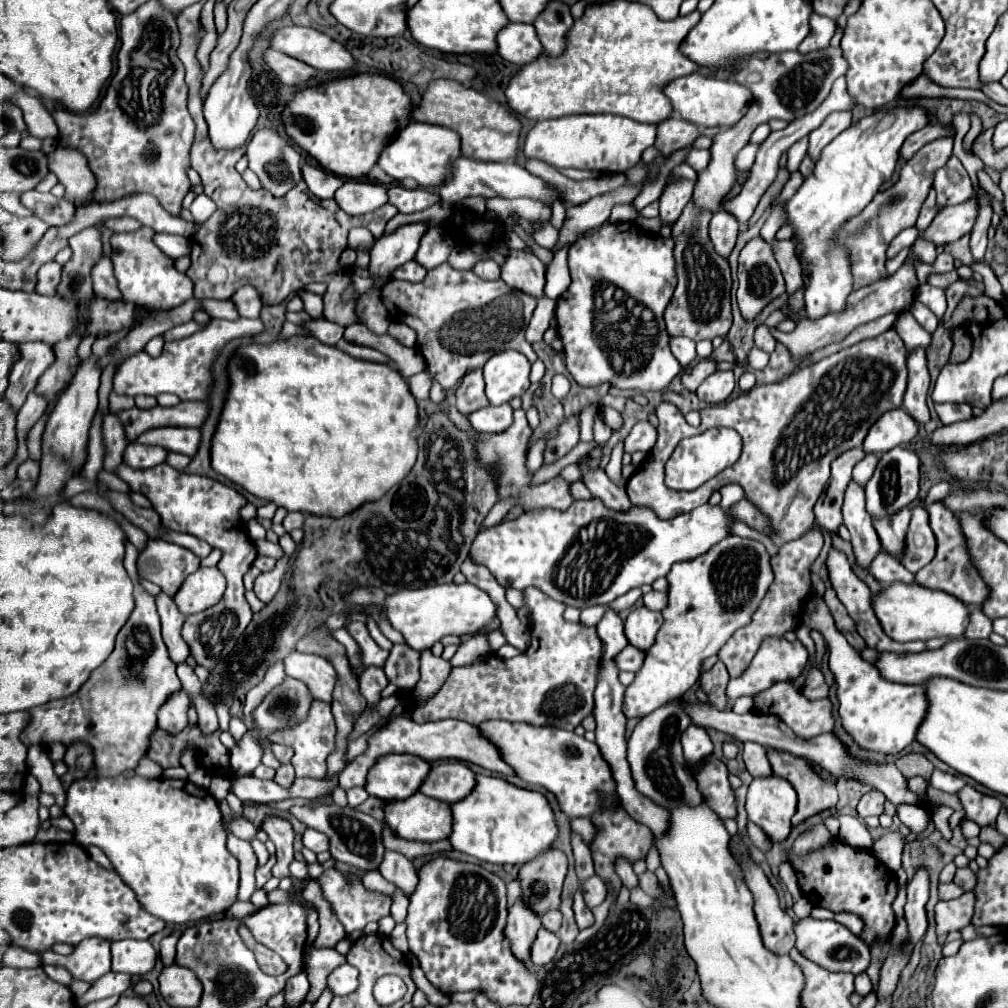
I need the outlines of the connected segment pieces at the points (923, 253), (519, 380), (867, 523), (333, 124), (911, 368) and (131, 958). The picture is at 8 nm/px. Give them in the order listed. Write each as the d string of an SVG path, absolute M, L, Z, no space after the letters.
M919 237L916 240L916 245L912 247L912 251L920 257L920 261L924 263L932 263L936 259L936 247L932 247L932 243L926 243L926 240Z
M504 351L492 355L484 365L486 397L492 405L508 403L530 387L530 363L520 351Z
M850 481L844 493L842 503L842 517L844 525L848 527L852 535L852 549L858 559L858 563L868 569L872 559L876 557L876 551L880 551L880 539L876 535L876 529L872 525L872 519L866 511L866 499L864 499L864 487L856 481Z
M356 73L298 91L280 113L280 121L286 135L324 169L358 179L376 165L384 143L412 121L410 111L412 101L398 81L378 73Z
M914 349L908 355L908 389L904 395L904 409L918 423L926 423L930 419L930 411L926 405L930 389L930 375L926 367L926 351Z
M122 939L110 945L112 971L122 971L130 975L144 975L156 965L156 951L150 941Z

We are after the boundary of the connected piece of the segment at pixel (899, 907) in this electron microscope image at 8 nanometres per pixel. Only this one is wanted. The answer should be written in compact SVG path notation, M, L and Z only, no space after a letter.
M907 884L899 888L898 895L896 896L896 899L894 900L892 904L892 908L897 920L904 917L904 906L907 901L907 892L906 892L907 886L906 885Z

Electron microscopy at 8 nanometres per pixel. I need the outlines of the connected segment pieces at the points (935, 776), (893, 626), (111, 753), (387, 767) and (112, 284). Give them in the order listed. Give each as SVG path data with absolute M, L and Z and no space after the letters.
M934 771L932 773L932 779L930 779L930 785L940 789L940 791L946 791L946 793L958 793L966 783L962 777L958 775L950 775L950 773L942 773L942 771Z
M890 583L872 599L874 613L886 631L888 637L894 641L916 641L916 639L934 639L934 637L960 637L964 633L964 625L968 621L970 609L956 597L928 589L918 583Z
M132 543L126 547L124 565L134 579L136 607L128 623L120 629L114 651L96 671L92 671L90 679L84 687L80 687L80 691L76 691L76 695L56 699L44 707L28 709L30 719L20 735L26 747L48 747L48 743L62 743L68 747L76 741L90 745L98 777L116 777L138 767L138 761L148 753L152 733L158 729L158 709L164 705L164 699L170 699L176 691L182 691L176 665L168 657L168 649L160 635L160 619L154 597L138 583L138 553Z
M386 755L368 771L366 791L382 801L408 799L418 791L428 773L430 765L416 755Z
M102 255L102 259L92 269L92 279L94 279L94 291L102 299L112 299L112 301L122 299L122 293L118 289L118 283L116 283L116 277L112 271L110 257Z

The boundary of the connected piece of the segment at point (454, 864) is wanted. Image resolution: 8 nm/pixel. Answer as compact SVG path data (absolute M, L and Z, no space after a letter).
M436 857L432 859L430 863L422 865L420 871L418 871L418 877L420 877L420 883L414 891L414 895L410 897L410 905L408 905L408 917L406 917L406 925L408 925L408 945L410 945L410 953L416 955L422 971L426 973L426 979L436 987L440 989L442 993L450 995L450 993L458 993L458 991L476 991L480 995L486 995L492 1003L498 1003L502 1007L508 1007L508 1005L530 1005L532 1003L532 997L538 989L538 979L534 975L534 971L530 971L530 967L526 963L520 965L520 961L512 955L512 949L510 949L510 943L504 935L504 927L506 927L506 883L486 871L484 867L480 865L474 865L474 863L462 863L462 861L454 861L454 859L448 859L448 857Z

